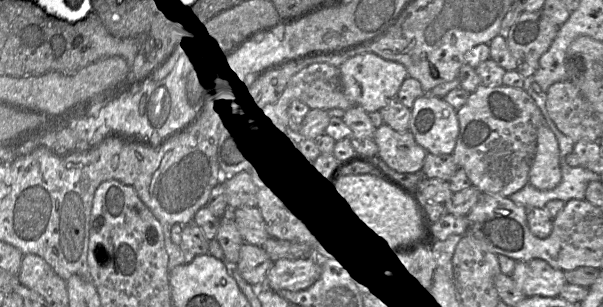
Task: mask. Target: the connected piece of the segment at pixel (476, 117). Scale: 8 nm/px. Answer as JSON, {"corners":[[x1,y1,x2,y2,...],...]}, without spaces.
{"corners":[[480,84,457,114,460,133,452,155,473,187,480,193,510,197,528,184,537,131,546,119,523,87]]}

